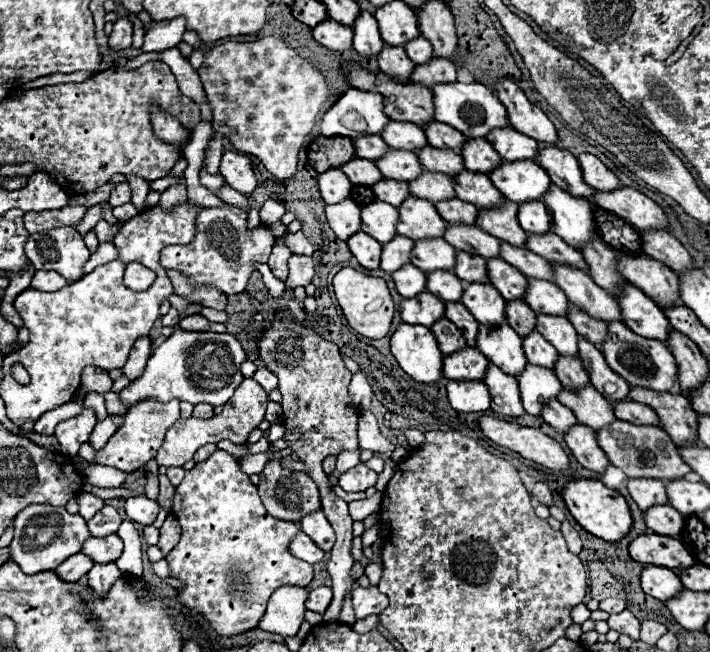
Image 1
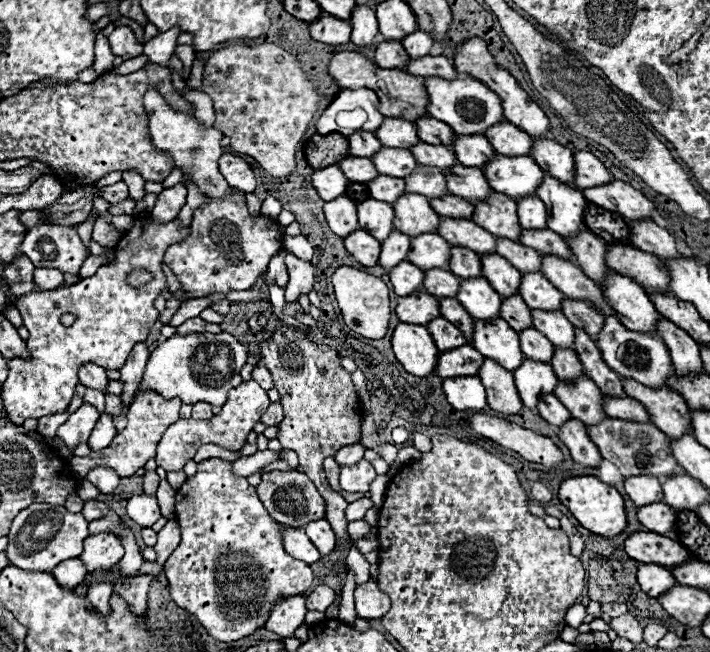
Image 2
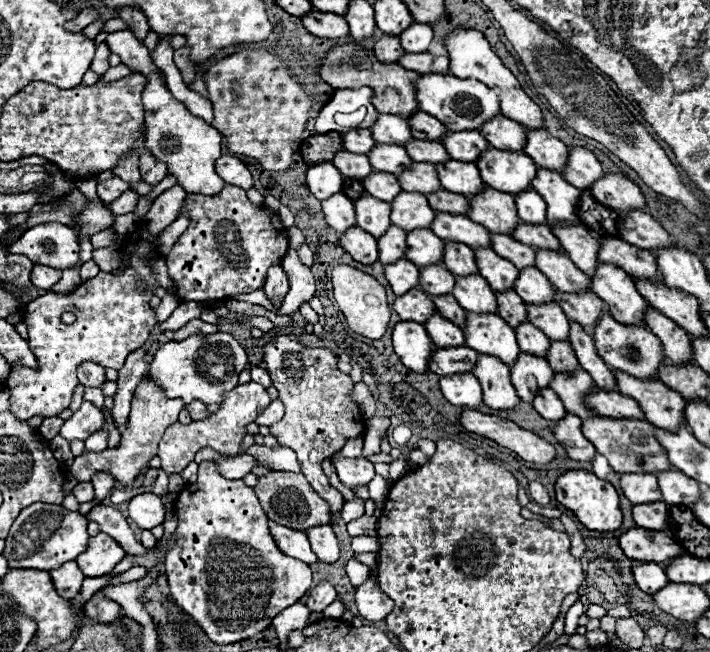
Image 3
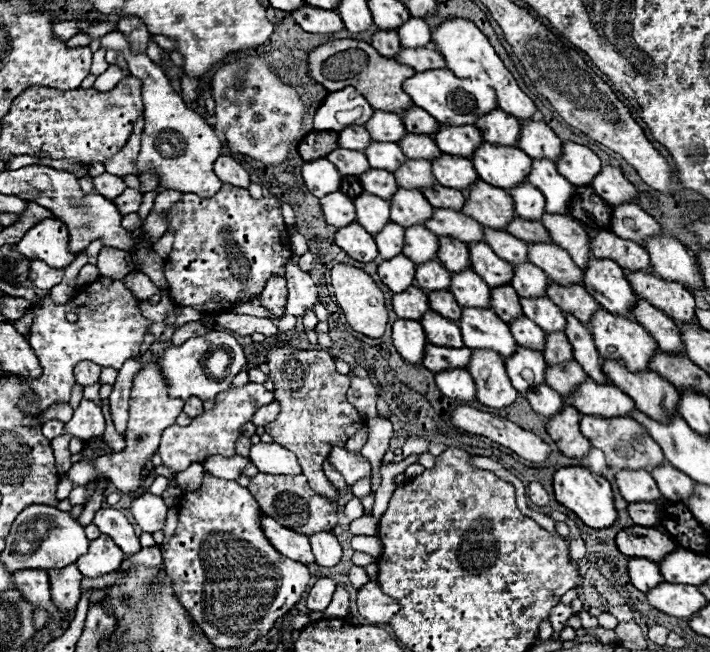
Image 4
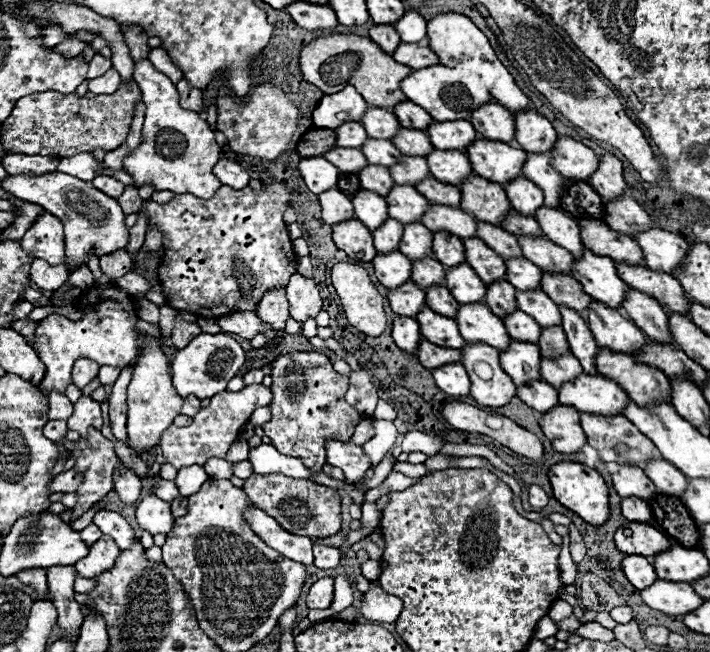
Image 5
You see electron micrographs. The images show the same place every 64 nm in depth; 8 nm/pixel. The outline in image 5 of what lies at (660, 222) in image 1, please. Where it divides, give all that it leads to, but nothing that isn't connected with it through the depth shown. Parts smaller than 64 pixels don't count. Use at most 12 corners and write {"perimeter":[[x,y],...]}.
{"perimeter":[[606,152],[588,184],[606,200],[622,196],[622,162]]}

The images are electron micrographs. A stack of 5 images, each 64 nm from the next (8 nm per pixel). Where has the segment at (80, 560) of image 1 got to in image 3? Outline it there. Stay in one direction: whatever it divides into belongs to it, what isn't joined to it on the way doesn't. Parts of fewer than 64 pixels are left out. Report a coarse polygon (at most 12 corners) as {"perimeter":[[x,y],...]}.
{"perimeter":[[74,560],[50,570],[56,592],[74,600],[84,574]]}

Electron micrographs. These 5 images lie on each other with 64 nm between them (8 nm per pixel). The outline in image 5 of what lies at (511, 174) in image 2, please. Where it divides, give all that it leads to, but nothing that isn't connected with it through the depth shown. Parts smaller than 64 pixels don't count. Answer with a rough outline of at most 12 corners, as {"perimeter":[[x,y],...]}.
{"perimeter":[[476,138],[466,156],[498,184],[520,176],[526,158],[504,142]]}

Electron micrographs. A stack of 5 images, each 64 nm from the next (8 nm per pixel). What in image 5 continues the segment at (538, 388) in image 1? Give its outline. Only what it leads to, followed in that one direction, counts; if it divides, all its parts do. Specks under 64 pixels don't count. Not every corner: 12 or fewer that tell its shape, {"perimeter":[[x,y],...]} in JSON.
{"perimeter":[[510,340],[502,370],[522,386],[538,380],[536,344]]}

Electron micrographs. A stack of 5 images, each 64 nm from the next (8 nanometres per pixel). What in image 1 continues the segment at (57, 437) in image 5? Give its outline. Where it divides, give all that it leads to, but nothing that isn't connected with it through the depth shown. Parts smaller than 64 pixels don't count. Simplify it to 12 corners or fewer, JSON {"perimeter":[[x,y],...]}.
{"perimeter":[[68,402],[40,416],[38,434],[52,436],[60,422],[76,416],[82,402]]}

